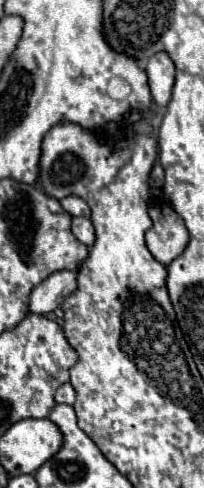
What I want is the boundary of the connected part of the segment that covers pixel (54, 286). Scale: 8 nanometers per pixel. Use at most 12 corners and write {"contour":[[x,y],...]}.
{"contour":[[77,272],[51,274],[29,294],[29,314],[51,314]]}

